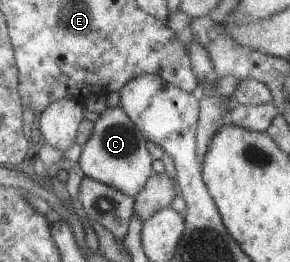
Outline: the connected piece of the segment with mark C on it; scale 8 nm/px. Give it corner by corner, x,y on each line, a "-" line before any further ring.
123,106
106,109
95,121
92,138
82,145
78,164
85,175
109,184
124,194
136,198
154,176
154,157
150,154
147,138

